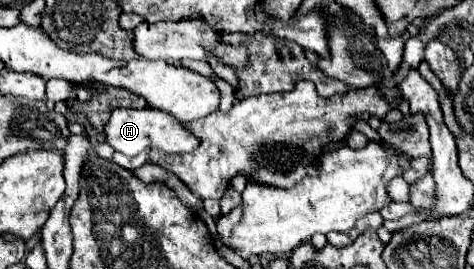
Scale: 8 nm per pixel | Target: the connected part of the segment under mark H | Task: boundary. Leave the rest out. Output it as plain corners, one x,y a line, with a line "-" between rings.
145,107
145,109
115,109
109,117
109,121
105,123
103,127
103,133
105,133
105,139
107,143
127,155
127,157
135,157
139,155
141,151
145,149
161,149
165,153
187,153
191,149
197,149
199,145
199,139
193,137
179,121
175,121
175,117
171,117
169,113
163,113
159,109
151,109
151,107

